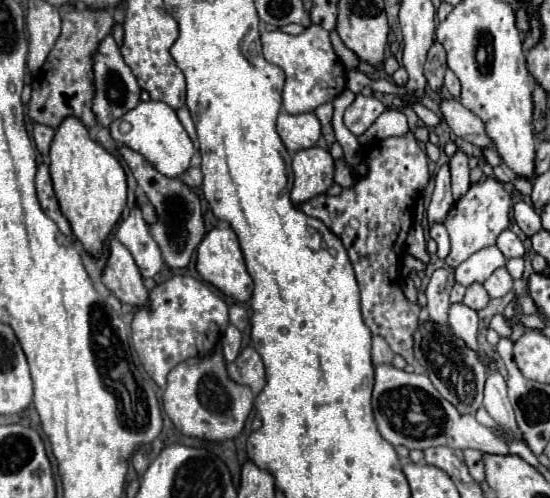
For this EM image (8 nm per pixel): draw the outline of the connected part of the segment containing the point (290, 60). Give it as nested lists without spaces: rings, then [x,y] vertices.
[[[310,24],[302,34],[290,36],[286,32],[274,30],[262,34],[264,58],[276,64],[286,74],[286,84],[282,92],[282,106],[288,114],[314,112],[318,106],[332,102],[346,88],[346,68],[336,56],[328,30],[318,24]]]

